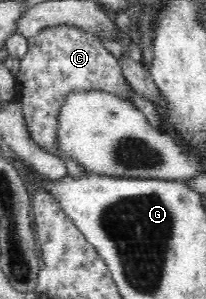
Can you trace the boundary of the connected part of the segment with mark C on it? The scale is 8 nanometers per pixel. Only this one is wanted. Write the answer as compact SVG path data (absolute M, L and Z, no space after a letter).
M59 25L46 27L45 30L39 31L38 34L28 38L28 50L26 54L19 59L21 69L17 71L17 92L21 95L21 107L24 120L30 134L31 139L35 141L35 145L41 146L43 150L58 157L57 147L57 115L60 114L60 107L63 105L67 93L77 90L99 89L111 94L117 94L121 98L131 102L134 105L129 94L129 83L126 76L123 75L122 68L118 59L112 54L99 40L91 37L91 34L84 33L81 29L76 29L71 25Z

